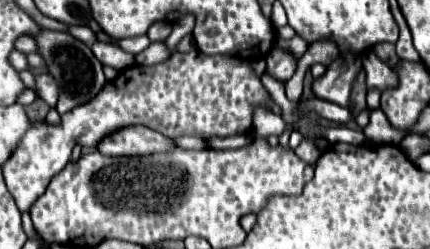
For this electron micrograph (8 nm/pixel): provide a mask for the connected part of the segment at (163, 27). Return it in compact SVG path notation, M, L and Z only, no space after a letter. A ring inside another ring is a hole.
M161 21L154 23L147 31L147 36L151 42L165 41L171 34L172 26L170 23Z

